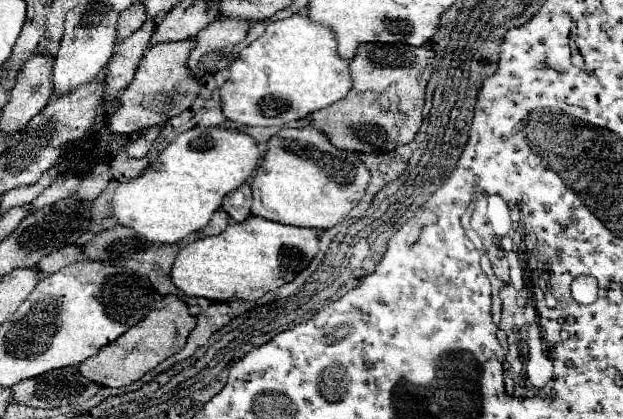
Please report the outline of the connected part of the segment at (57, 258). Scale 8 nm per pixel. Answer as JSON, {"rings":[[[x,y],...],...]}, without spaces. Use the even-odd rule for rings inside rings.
{"rings":[[[67,245],[67,247],[63,247],[63,249],[59,249],[59,251],[43,257],[43,259],[35,265],[35,269],[41,271],[43,275],[51,275],[51,273],[59,271],[61,267],[65,267],[65,265],[69,265],[69,263],[75,263],[75,261],[79,261],[79,259],[81,259],[79,247]]]}

